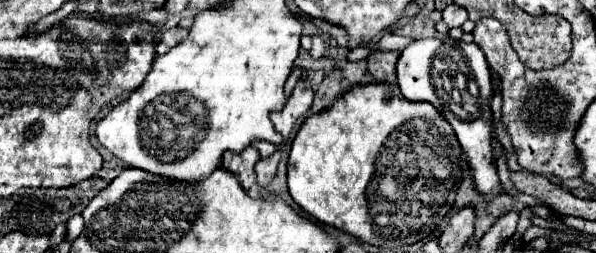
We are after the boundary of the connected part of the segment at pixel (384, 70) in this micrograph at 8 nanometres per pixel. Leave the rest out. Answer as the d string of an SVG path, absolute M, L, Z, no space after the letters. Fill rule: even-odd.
M372 52L366 62L368 62L368 74L376 82L396 82L396 60L400 52Z

